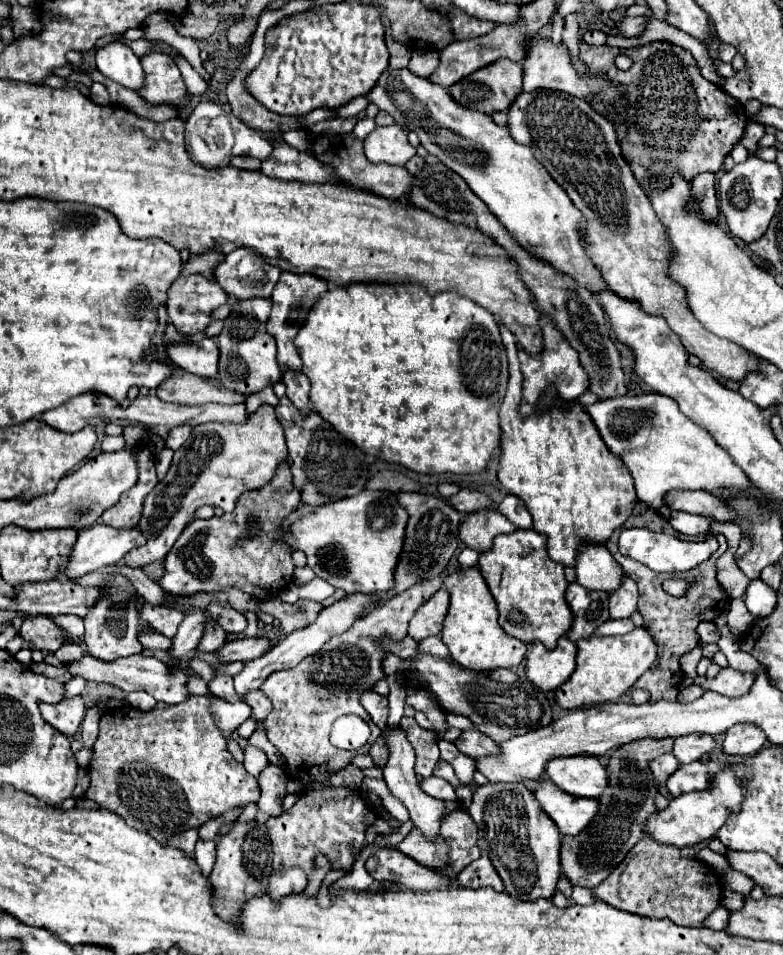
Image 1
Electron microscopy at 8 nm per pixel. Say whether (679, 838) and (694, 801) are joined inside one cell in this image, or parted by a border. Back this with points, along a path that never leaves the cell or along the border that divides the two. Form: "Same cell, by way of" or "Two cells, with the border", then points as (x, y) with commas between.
Same cell, by way of (686, 820)

